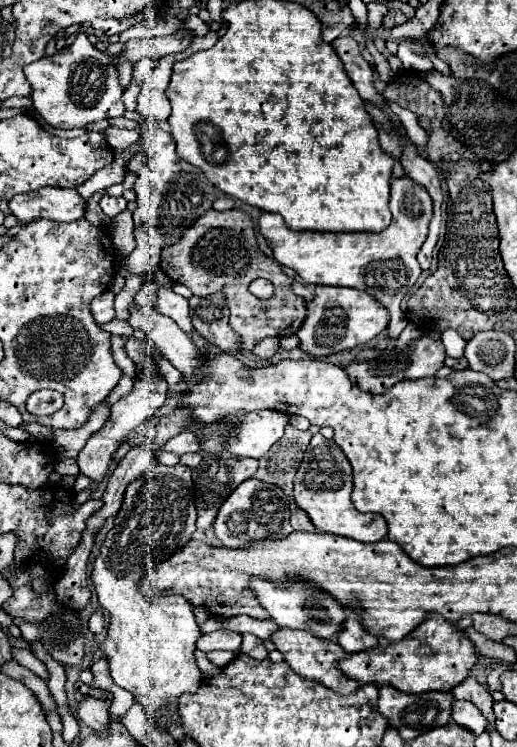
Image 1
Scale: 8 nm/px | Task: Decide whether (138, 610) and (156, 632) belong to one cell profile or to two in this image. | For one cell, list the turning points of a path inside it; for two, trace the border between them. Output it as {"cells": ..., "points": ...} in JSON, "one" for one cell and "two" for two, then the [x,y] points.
{"cells":"one","points":[[143,619]]}

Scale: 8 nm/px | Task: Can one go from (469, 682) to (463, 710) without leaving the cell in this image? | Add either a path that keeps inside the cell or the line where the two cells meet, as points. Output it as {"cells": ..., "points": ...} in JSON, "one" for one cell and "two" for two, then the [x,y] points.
{"cells":"two","points":[[457,700],[473,701],[474,705],[477,705],[482,710],[482,713],[485,713],[491,726]]}

